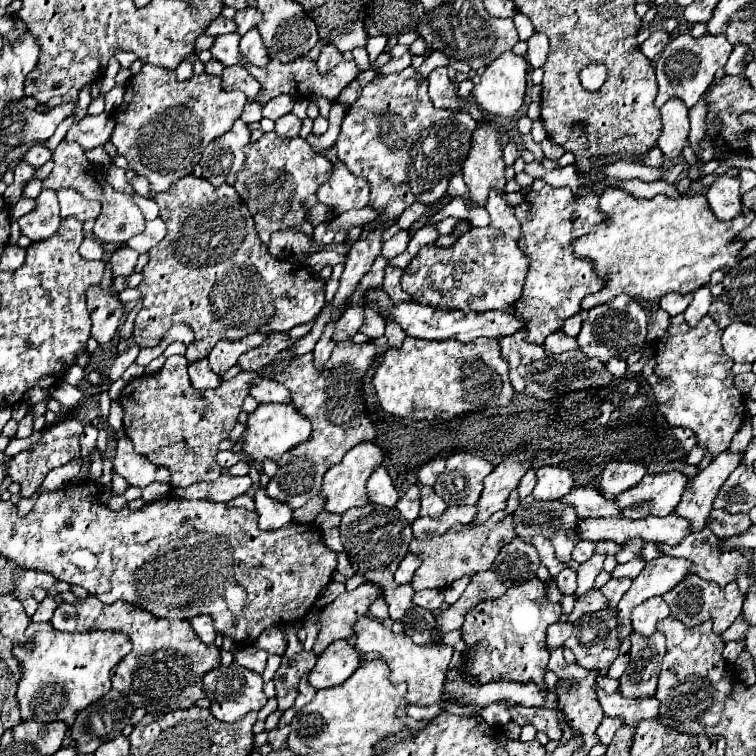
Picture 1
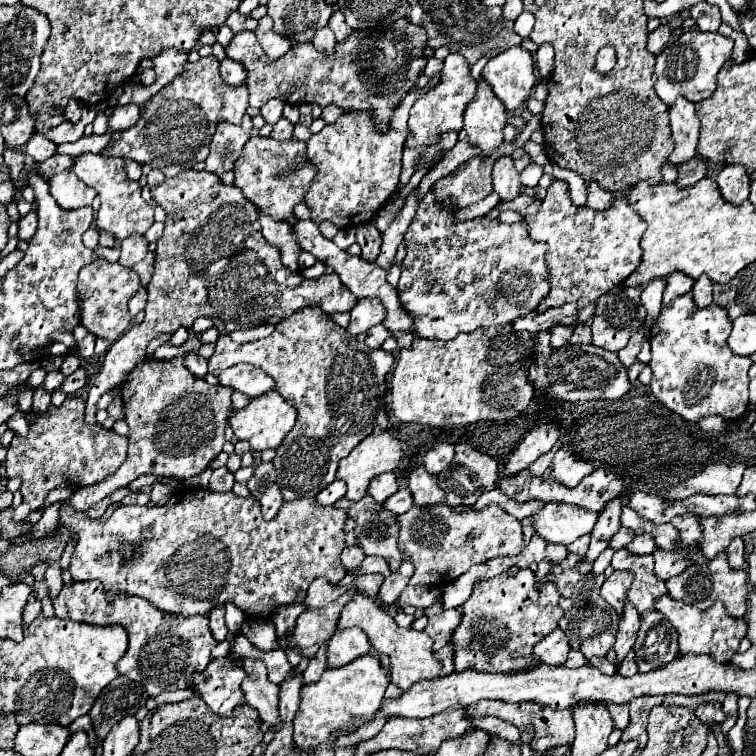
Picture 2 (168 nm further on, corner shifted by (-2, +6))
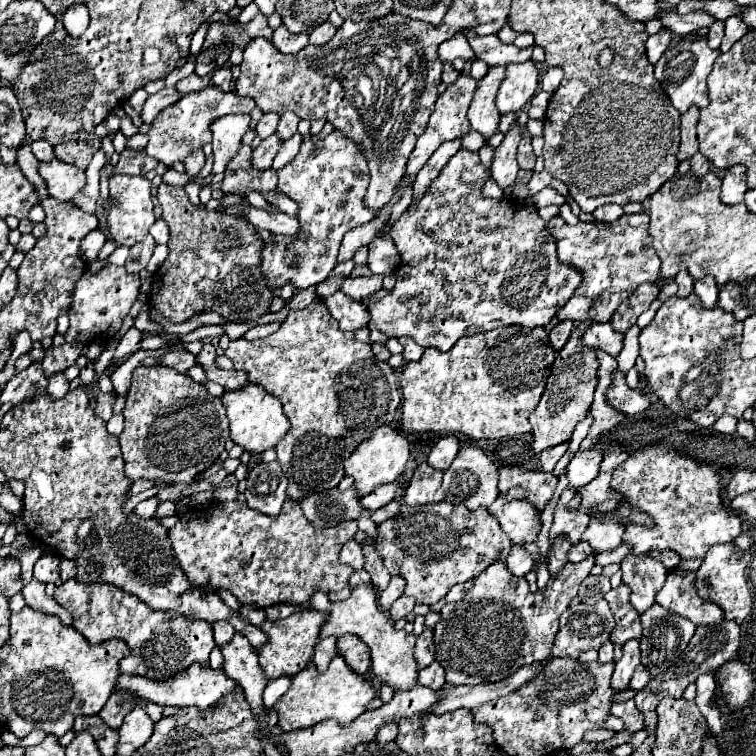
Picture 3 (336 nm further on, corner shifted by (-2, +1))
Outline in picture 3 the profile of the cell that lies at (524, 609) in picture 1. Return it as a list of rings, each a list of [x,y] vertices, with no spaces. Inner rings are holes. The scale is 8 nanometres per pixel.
[[[590,554],[586,560],[577,564],[568,562],[564,570],[556,578],[550,578],[546,588],[538,592],[530,592],[528,582],[510,574],[504,562],[494,562],[492,566],[488,566],[488,570],[484,570],[484,574],[480,574],[474,580],[472,590],[468,590],[462,600],[446,604],[442,608],[440,612],[442,620],[434,626],[436,660],[446,670],[446,682],[454,686],[498,682],[500,678],[506,678],[508,674],[512,674],[512,670],[516,670],[522,664],[532,664],[550,658],[550,650],[558,632],[558,618],[568,608],[570,600],[578,594],[580,582],[590,574],[594,566],[594,556],[596,554]]]

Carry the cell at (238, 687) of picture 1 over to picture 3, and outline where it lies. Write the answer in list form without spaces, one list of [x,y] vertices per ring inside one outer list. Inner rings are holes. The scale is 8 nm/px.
[[[200,664],[190,666],[188,670],[184,670],[182,674],[176,674],[176,678],[170,678],[168,682],[152,682],[150,678],[140,678],[140,676],[128,676],[128,674],[120,674],[118,682],[116,682],[116,690],[130,690],[140,698],[152,700],[160,706],[196,706],[200,710],[212,708],[216,706],[226,694],[232,694],[236,688],[236,682],[232,682],[232,678],[228,678],[224,674],[224,670],[212,670],[212,668],[202,668]]]

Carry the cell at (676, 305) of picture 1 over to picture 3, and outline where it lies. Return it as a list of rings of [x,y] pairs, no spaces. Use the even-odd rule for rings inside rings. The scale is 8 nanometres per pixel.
[[[682,268],[678,274],[676,274],[676,278],[674,278],[674,282],[678,284],[678,298],[686,298],[688,294],[692,294],[692,286],[694,286],[694,280],[690,278],[690,274]]]

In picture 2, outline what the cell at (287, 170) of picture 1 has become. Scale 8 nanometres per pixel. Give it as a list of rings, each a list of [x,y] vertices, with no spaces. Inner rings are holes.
[[[250,137],[248,143],[242,149],[242,155],[234,163],[234,185],[242,189],[244,197],[252,201],[262,213],[272,215],[276,221],[282,221],[284,217],[292,215],[292,209],[296,203],[304,201],[304,195],[310,187],[312,177],[316,175],[316,169],[312,165],[306,165],[304,169],[286,173],[288,165],[296,159],[296,155],[304,153],[302,141],[274,141],[272,137]]]

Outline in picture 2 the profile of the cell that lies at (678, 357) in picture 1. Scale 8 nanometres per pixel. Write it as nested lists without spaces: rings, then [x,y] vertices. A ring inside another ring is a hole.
[[[692,293],[672,301],[672,305],[662,305],[660,317],[650,329],[650,389],[654,397],[686,421],[704,419],[710,415],[740,419],[748,409],[748,369],[752,359],[740,357],[728,349],[726,339],[730,331],[732,321],[728,311],[714,303],[700,309],[696,307]]]

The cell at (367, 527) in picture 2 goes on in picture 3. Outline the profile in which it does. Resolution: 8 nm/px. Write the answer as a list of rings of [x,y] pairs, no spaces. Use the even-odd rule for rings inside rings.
[[[362,510],[360,516],[356,518],[356,522],[358,522],[358,528],[364,530],[368,534],[368,538],[374,542],[376,536],[378,536],[378,524],[372,520],[372,512],[370,510]]]

